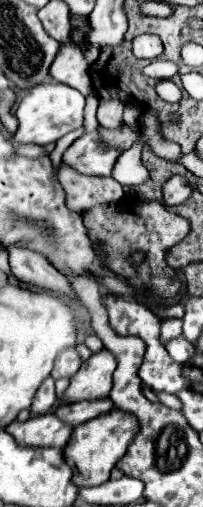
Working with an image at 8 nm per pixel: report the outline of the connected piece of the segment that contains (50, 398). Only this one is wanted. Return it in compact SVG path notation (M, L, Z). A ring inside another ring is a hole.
M48 376L44 380L44 384L40 384L36 396L34 396L34 402L32 402L32 414L46 414L54 408L56 404L56 390L54 390L54 378Z

